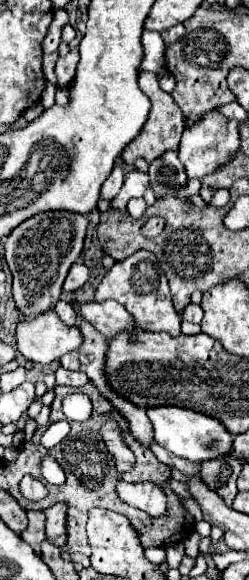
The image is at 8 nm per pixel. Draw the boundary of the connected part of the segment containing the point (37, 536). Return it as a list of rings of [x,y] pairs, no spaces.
[[[27,511],[29,527],[21,533],[21,539],[27,541],[35,551],[41,551],[41,541],[45,539],[45,515],[41,511]]]

